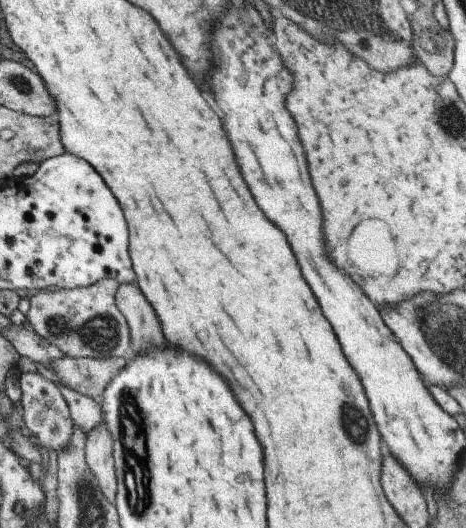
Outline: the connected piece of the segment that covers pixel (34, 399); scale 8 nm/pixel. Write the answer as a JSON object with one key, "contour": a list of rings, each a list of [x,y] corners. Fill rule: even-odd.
{"contour":[[[35,372],[21,373],[18,379],[22,396],[20,404],[23,407],[23,419],[26,431],[32,433],[46,448],[61,450],[68,448],[72,436],[74,421],[72,420],[67,402],[59,388],[51,380]]]}

